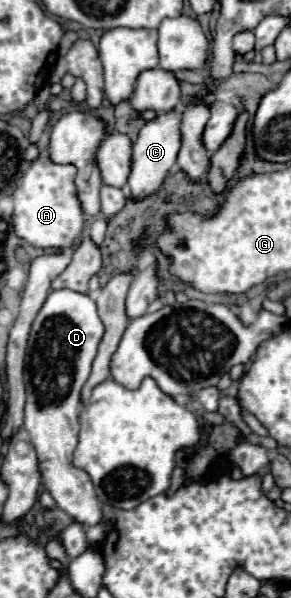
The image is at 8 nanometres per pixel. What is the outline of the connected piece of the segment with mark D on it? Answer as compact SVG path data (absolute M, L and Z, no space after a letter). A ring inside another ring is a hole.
M52 290L34 318L24 364L24 428L28 430L30 442L38 452L44 488L52 494L60 510L68 512L84 526L94 526L102 520L102 502L94 494L90 476L72 464L72 452L78 444L80 430L80 390L90 376L102 332L104 328L98 318L96 304L86 294Z

